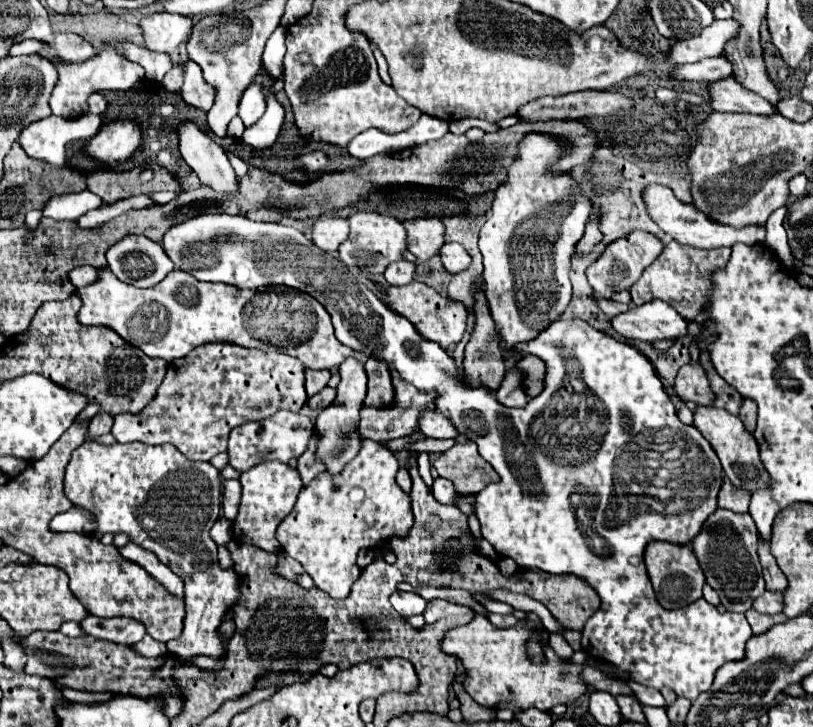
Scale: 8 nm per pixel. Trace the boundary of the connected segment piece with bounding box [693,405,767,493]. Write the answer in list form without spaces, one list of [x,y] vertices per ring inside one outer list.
[[[697,407],[693,411],[693,425],[699,429],[699,433],[709,441],[713,451],[717,453],[725,475],[735,487],[743,487],[747,491],[757,491],[767,485],[767,471],[763,471],[763,463],[759,463],[759,445],[755,443],[755,437],[743,427],[741,419],[737,415],[731,415],[717,407]]]

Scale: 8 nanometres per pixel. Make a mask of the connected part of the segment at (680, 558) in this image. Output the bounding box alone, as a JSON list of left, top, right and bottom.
[645,541,705,609]

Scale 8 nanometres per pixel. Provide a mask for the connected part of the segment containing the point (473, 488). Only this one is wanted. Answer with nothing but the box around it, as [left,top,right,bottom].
[433,439,499,495]

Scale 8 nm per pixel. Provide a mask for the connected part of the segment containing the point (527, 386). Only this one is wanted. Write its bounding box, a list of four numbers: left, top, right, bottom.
[517,355,545,397]

